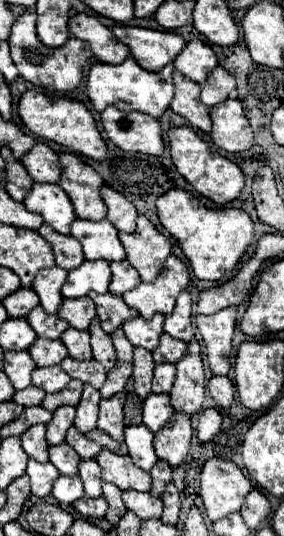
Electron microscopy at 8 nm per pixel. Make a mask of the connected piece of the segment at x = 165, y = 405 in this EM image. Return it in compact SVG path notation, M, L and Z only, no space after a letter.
M151 393L145 401L143 401L143 423L153 431L157 433L173 415L175 411L171 409L171 403L169 403L169 395L155 395Z

